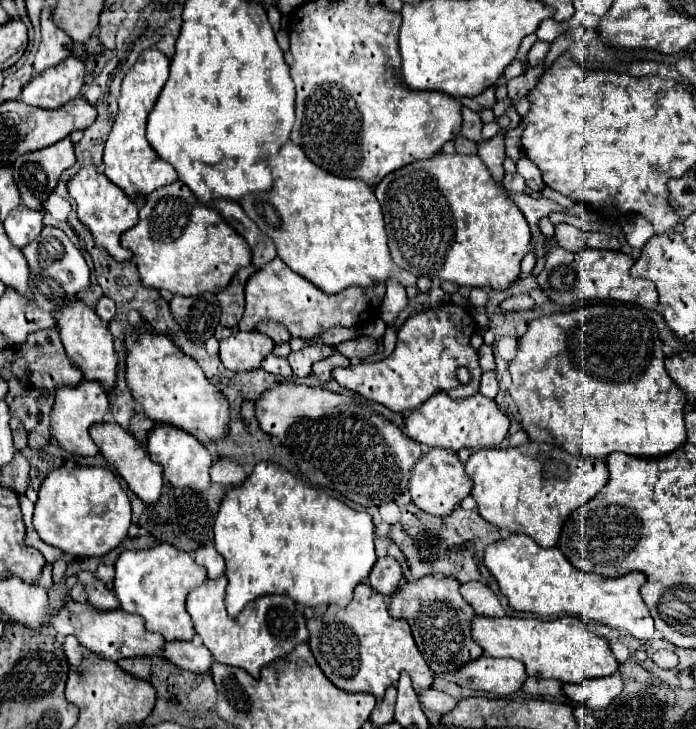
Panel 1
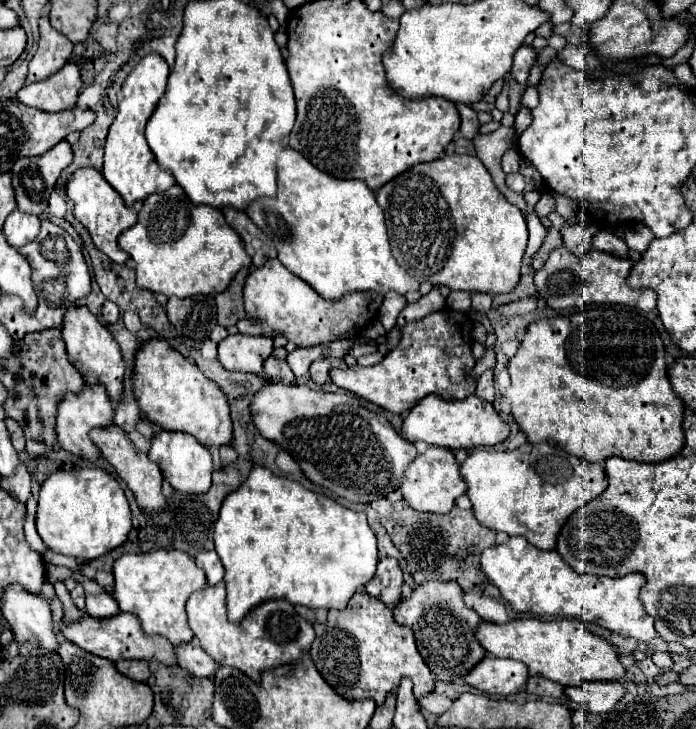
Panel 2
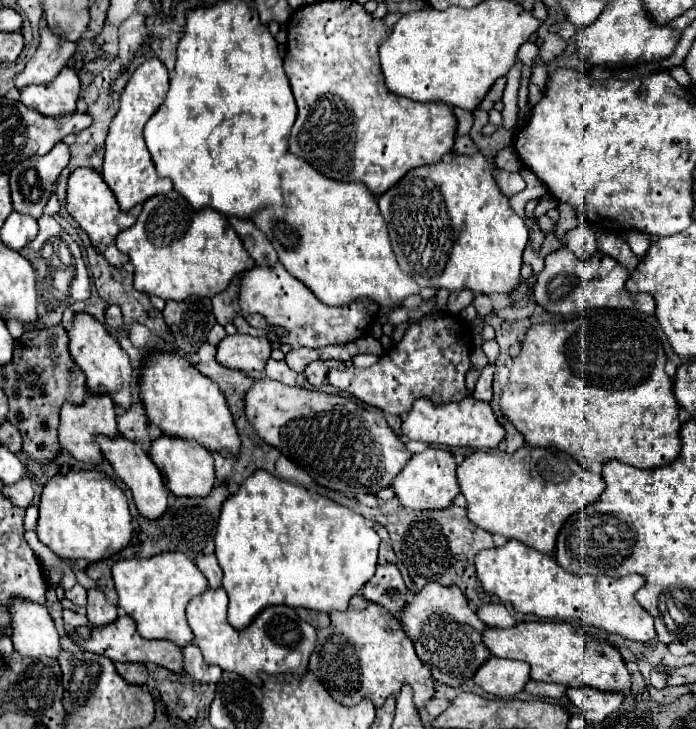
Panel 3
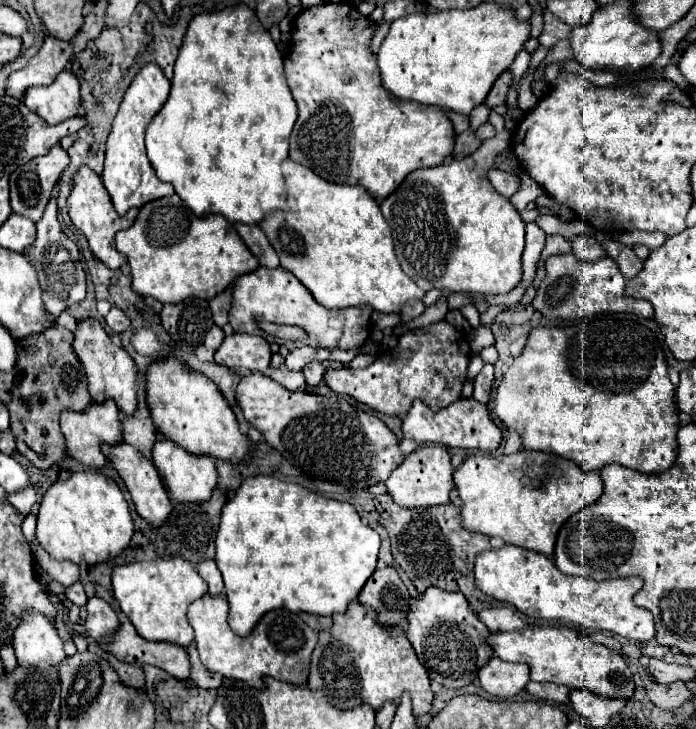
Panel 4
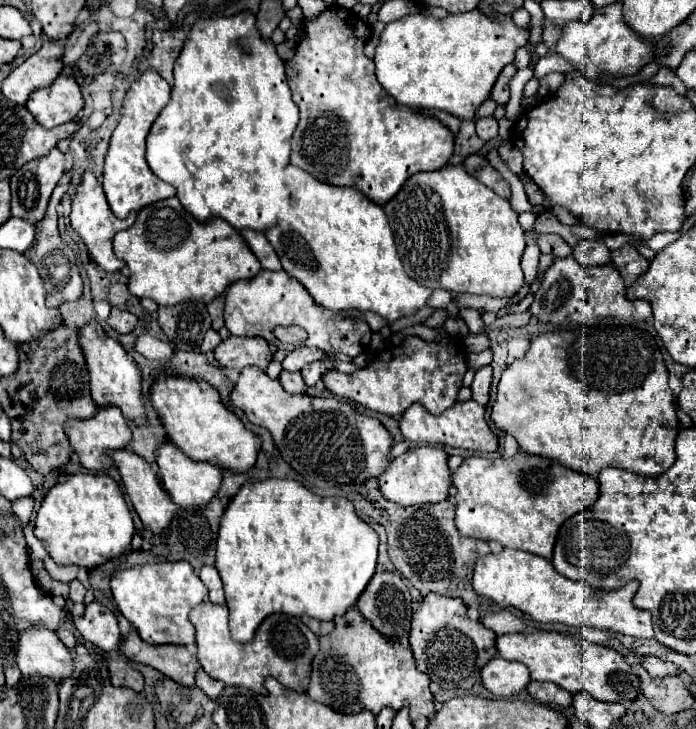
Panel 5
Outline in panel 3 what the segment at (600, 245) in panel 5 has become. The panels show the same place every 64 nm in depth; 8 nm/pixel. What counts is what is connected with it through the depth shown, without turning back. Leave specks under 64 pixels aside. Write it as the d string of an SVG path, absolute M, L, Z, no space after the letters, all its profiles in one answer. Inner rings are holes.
M578 224L576 228L572 228L572 230L566 232L566 236L564 236L566 238L566 248L570 248L582 260L590 258L598 250L594 232L596 232L594 226Z

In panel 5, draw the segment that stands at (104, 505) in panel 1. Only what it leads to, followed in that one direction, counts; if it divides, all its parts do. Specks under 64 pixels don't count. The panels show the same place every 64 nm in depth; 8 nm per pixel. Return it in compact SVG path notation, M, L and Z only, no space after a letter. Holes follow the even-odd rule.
M72 474L66 482L58 482L56 486L52 486L46 498L42 500L42 506L36 516L34 534L56 564L76 564L84 568L94 568L130 550L134 524L124 494L114 478L106 474Z

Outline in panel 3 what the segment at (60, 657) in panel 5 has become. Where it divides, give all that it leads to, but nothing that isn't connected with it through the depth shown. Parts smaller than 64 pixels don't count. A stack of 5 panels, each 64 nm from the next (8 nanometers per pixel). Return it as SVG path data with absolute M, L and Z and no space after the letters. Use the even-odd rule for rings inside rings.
M12 600L12 630L12 642L20 654L58 658L60 636L46 606L32 600Z

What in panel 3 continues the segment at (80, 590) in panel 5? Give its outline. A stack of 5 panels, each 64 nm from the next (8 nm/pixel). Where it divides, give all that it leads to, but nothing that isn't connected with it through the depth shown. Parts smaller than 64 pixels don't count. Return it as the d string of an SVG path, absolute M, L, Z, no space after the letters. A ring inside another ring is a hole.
M76 584L72 590L66 590L66 598L76 604L76 606L87 605L87 591L80 584Z

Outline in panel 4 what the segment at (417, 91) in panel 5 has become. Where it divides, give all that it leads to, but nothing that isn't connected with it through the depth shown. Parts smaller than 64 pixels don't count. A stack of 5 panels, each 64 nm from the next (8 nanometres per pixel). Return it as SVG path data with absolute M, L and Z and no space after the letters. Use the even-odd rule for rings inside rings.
M496 2L436 14L414 12L392 22L378 50L382 84L402 100L470 114L486 100L496 78L510 68L528 38L530 22L520 22L512 8L500 8Z

